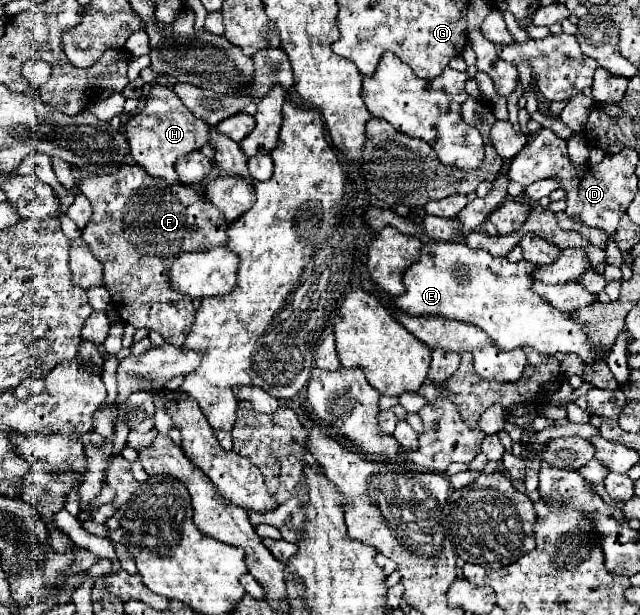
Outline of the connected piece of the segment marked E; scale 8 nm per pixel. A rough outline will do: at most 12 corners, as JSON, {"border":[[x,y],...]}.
{"border":[[433,241],[393,305],[473,323],[503,351],[595,351],[531,293],[535,265]]}

